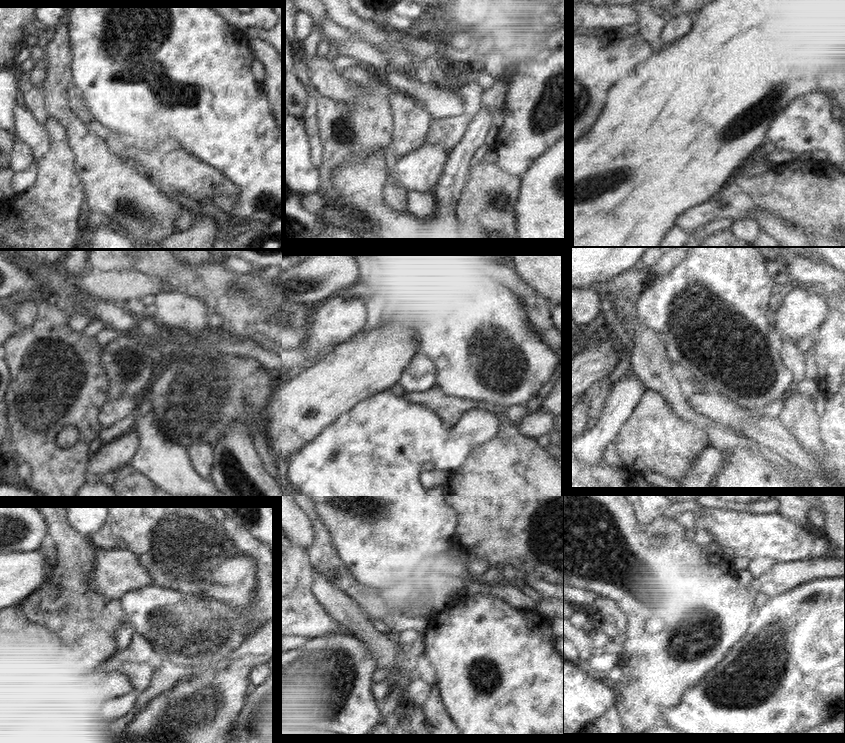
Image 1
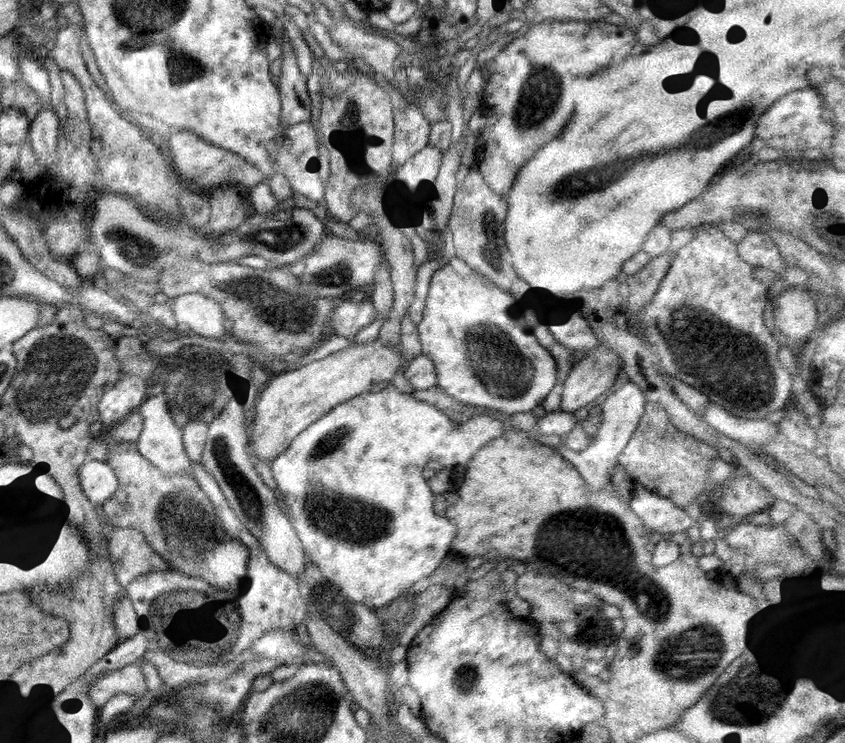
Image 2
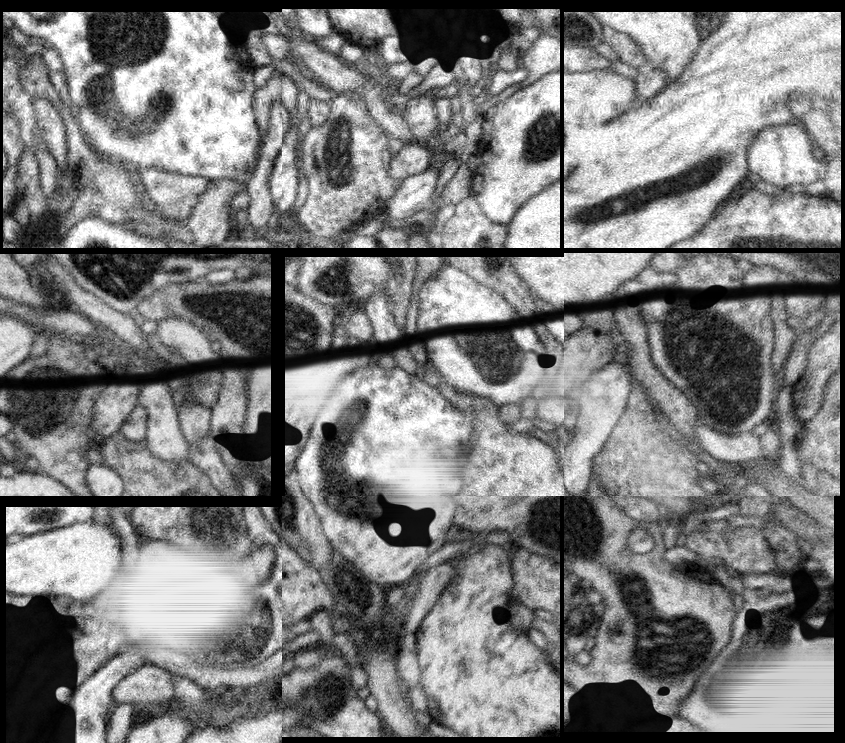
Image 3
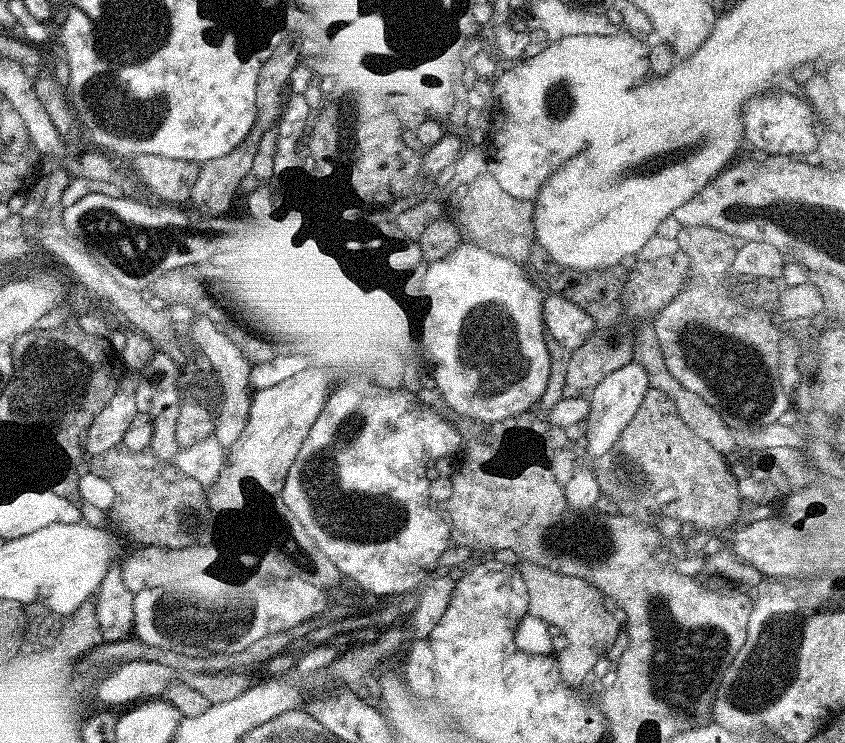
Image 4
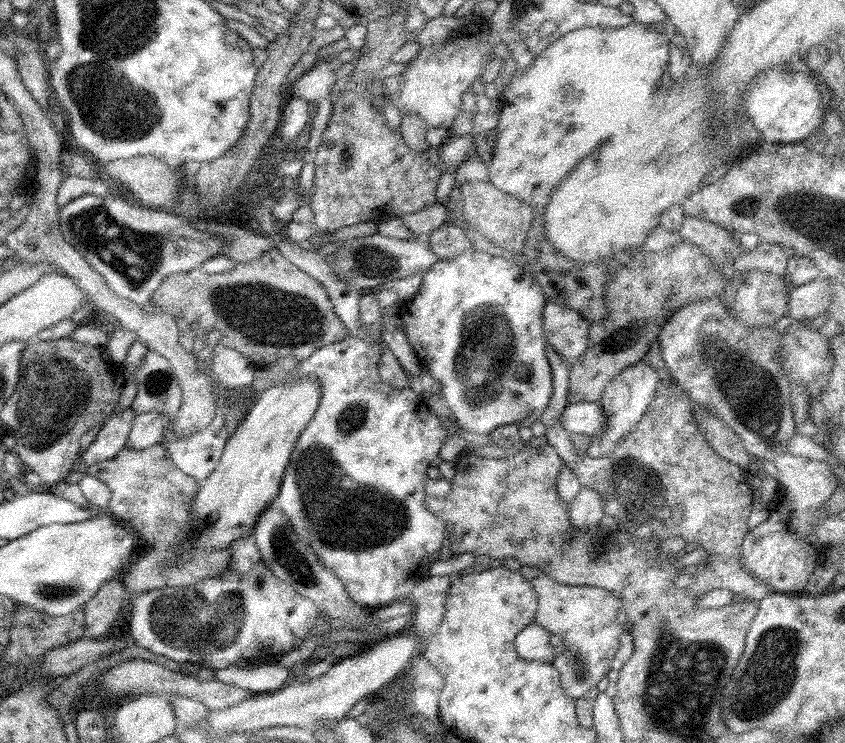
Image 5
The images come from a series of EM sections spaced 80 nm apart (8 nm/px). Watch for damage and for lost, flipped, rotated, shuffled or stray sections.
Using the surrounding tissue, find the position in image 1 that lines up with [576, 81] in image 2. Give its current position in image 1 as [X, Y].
[603, 90]

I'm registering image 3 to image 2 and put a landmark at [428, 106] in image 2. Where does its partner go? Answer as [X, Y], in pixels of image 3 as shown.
[423, 142]

